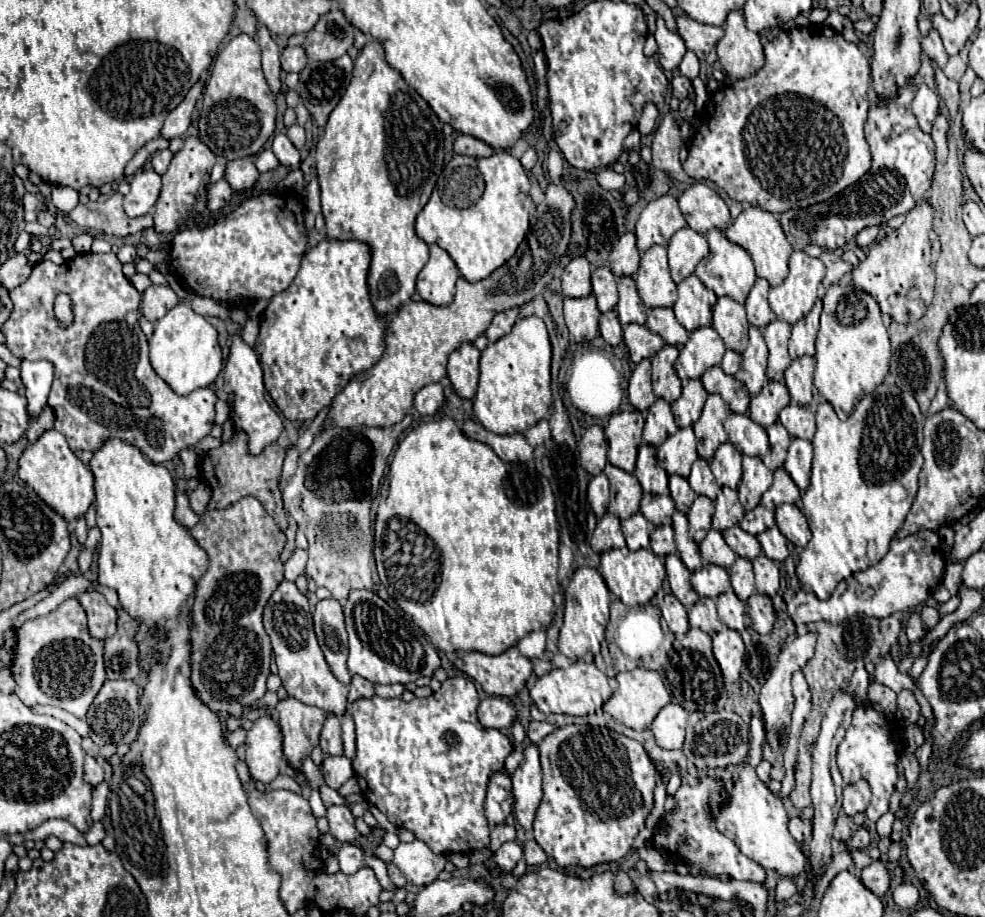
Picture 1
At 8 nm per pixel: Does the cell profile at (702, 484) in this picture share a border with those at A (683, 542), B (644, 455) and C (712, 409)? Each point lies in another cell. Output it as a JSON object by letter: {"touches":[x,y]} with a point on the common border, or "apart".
{"A":"apart","B":"apart","C":{"touches":[703,458]}}

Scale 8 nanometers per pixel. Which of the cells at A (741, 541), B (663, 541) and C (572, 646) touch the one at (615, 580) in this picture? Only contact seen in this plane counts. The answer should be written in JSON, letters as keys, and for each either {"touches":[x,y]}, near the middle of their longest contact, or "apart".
{"A":"apart","B":{"touches":[656,554]},"C":{"touches":[604,581]}}

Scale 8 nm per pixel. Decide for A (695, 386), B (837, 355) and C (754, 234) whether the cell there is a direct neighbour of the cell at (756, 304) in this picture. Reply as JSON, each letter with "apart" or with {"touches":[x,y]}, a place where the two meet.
{"A":"apart","B":"apart","C":{"touches":[766,280]}}

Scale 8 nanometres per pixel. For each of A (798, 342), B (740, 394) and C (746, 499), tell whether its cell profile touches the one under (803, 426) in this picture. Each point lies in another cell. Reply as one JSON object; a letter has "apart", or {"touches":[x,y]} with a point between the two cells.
{"A":"apart","B":"apart","C":"apart"}

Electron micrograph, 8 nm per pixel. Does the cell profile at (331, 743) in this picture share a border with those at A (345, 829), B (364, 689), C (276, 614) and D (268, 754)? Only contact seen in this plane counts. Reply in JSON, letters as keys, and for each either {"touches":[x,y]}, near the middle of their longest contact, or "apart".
{"A":"apart","B":"apart","C":{"touches":[333,714]},"D":"apart"}

